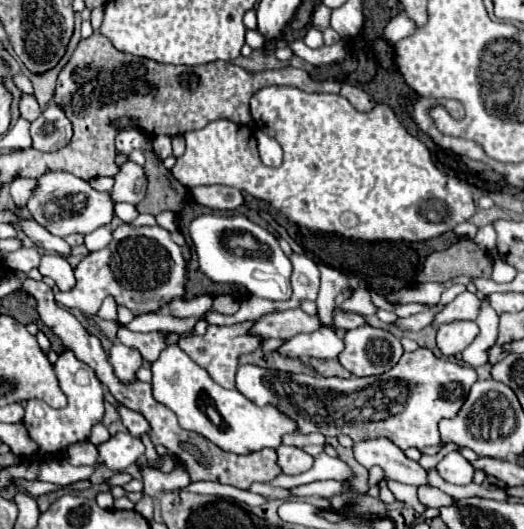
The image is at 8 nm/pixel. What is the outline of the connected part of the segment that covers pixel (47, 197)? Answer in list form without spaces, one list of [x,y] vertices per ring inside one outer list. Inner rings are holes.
[[[49,171],[43,177],[39,177],[39,187],[33,193],[33,197],[27,203],[31,217],[41,223],[47,231],[53,233],[53,223],[57,223],[55,235],[67,237],[71,233],[89,235],[97,227],[109,225],[115,217],[115,201],[109,191],[95,191],[89,181],[73,177],[65,171]],[[93,227],[93,229],[91,229]]]

